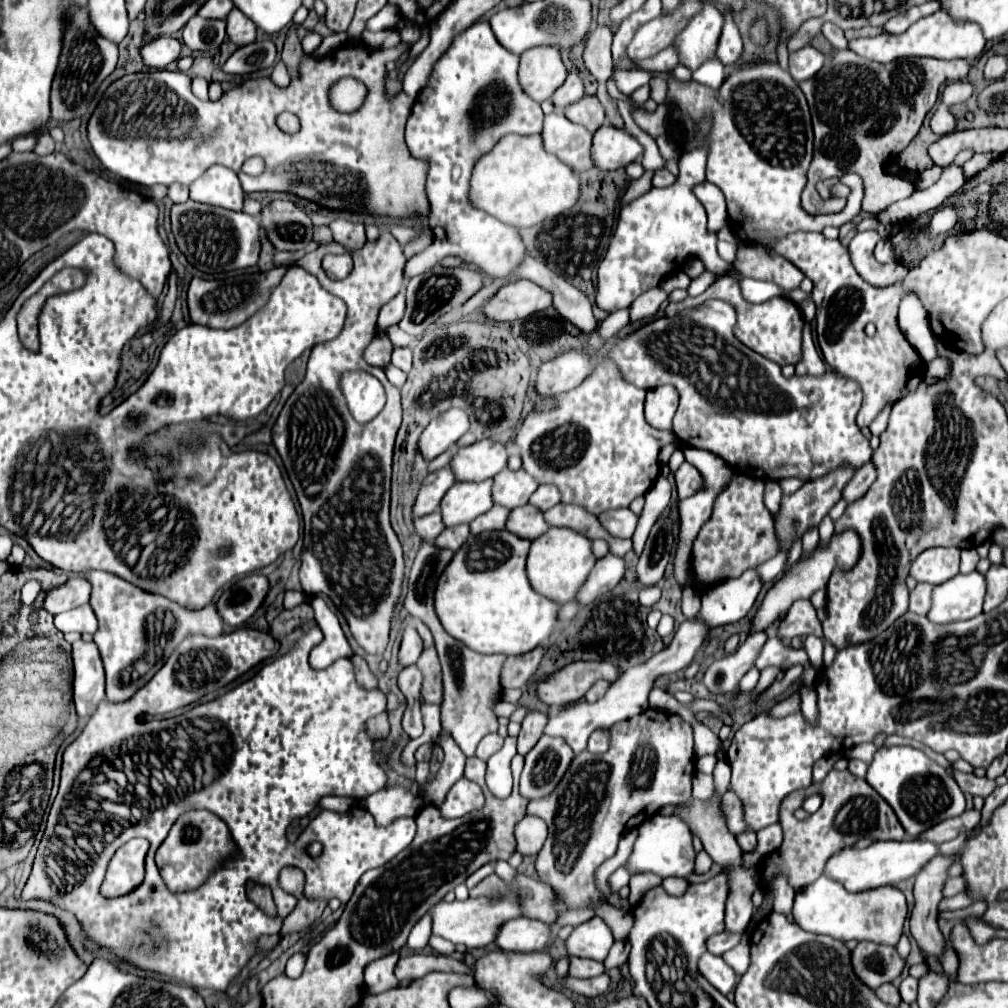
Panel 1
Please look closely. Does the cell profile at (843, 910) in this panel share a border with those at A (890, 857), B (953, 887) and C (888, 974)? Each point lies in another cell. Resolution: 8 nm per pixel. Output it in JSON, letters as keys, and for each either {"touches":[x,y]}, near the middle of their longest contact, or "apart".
{"A":{"touches":[857,891]},"B":"apart","C":{"touches":[878,943]}}

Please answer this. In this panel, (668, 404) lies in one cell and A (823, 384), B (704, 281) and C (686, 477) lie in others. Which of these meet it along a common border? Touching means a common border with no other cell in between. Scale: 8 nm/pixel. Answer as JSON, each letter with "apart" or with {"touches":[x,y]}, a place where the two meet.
{"A":{"touches":[678,399]},"B":"apart","C":"apart"}

